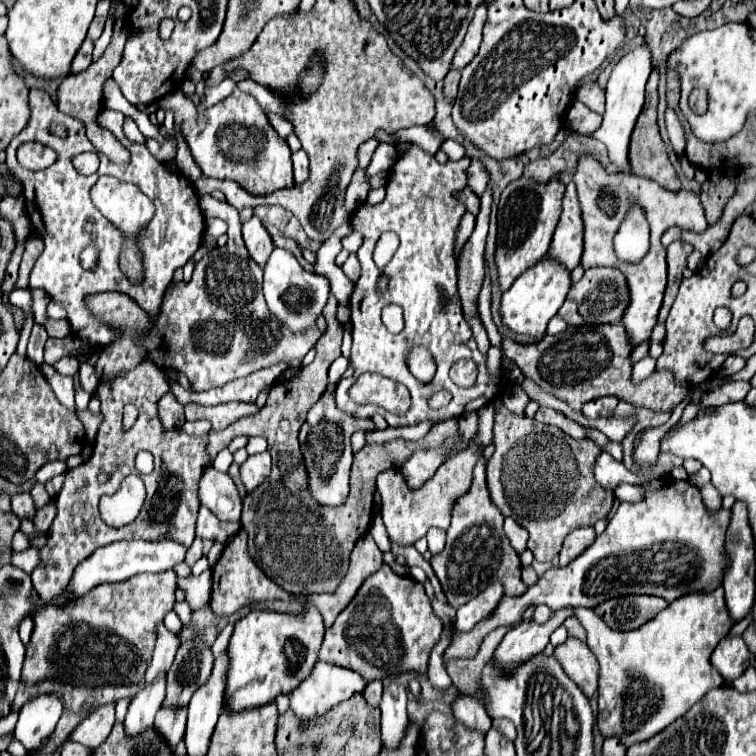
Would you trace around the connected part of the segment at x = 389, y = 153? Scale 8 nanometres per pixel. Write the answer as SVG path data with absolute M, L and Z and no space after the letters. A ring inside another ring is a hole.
M380 141L378 147L376 147L376 151L374 151L374 155L372 155L370 165L366 167L366 177L374 177L380 171L388 171L394 165L396 159L398 159L396 147L392 143Z

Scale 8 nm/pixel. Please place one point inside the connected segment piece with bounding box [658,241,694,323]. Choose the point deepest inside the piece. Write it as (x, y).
(678, 252)

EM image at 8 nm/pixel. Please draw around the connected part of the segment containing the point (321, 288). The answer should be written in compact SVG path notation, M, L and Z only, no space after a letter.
M276 247L264 267L264 297L276 319L288 325L290 331L298 333L316 325L316 319L322 315L330 297L330 281L326 275L306 271L290 251Z

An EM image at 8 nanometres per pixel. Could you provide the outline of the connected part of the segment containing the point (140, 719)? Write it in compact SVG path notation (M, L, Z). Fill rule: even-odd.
M164 675L158 677L152 685L144 687L132 701L124 719L126 737L138 737L146 729L154 727L154 715L160 709L166 693Z

